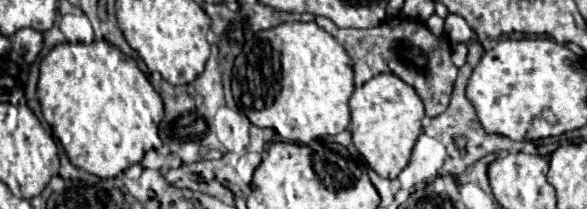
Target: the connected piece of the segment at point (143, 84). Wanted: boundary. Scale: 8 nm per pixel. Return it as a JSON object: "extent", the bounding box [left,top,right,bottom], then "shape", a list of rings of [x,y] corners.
{"extent":[38,39,164,179],"shape":[[[104,39],[92,43],[56,45],[40,63],[38,101],[42,105],[44,119],[60,139],[68,159],[78,169],[84,169],[102,179],[116,177],[130,165],[140,163],[146,151],[163,145],[159,137],[159,124],[164,117],[164,105],[158,91],[154,91],[148,77],[138,69],[134,59],[126,59],[118,47]]]}

